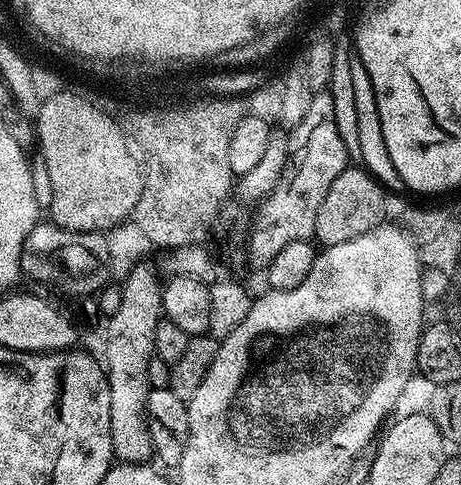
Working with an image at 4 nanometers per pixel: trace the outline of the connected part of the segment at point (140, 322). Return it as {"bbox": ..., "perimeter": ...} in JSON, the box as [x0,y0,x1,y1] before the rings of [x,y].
{"bbox":[102,261,164,461],"perimeter":[[[139,261],[123,276],[124,283],[119,284],[122,302],[118,305],[118,313],[107,316],[108,328],[104,331],[104,355],[102,363],[106,368],[110,385],[110,437],[112,438],[112,454],[120,461],[148,461],[153,458],[150,429],[146,417],[146,401],[149,385],[146,369],[150,369],[150,361],[155,356],[154,329],[158,329],[158,321],[164,315],[164,289],[162,278],[156,267],[147,261]]]}

